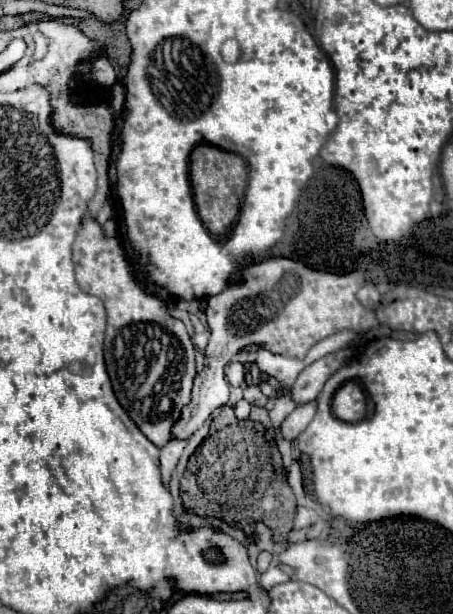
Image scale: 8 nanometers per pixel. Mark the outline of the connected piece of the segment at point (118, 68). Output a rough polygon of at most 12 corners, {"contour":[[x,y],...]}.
{"contour":[[80,21],[92,41],[106,51],[116,75],[130,63],[130,41],[122,21]]}

